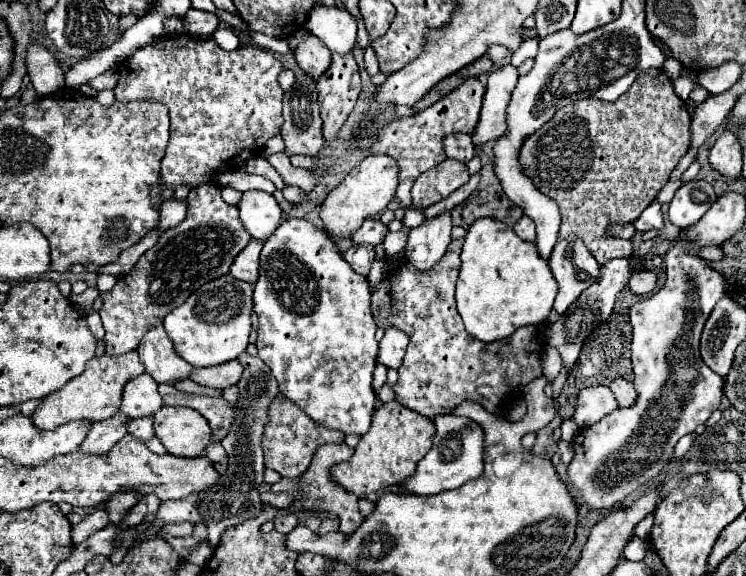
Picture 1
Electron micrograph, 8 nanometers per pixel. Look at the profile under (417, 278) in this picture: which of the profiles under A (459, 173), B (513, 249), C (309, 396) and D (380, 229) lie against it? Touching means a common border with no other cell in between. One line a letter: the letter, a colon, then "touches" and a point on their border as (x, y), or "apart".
A: apart
B: touches (462, 319)
C: touches (372, 310)
D: apart

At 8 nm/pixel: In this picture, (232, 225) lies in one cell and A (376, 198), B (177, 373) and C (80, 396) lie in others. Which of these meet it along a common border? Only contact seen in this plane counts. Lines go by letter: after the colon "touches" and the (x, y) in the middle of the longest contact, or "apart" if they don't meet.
A: apart
B: touches (145, 334)
C: touches (119, 354)

